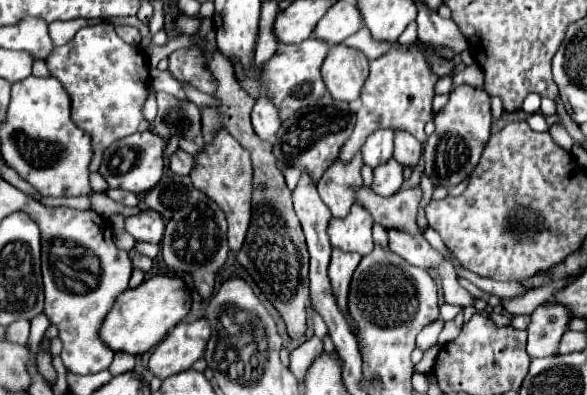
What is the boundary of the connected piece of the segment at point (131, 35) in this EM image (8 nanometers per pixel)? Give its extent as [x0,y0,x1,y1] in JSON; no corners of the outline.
[115,25,141,44]

